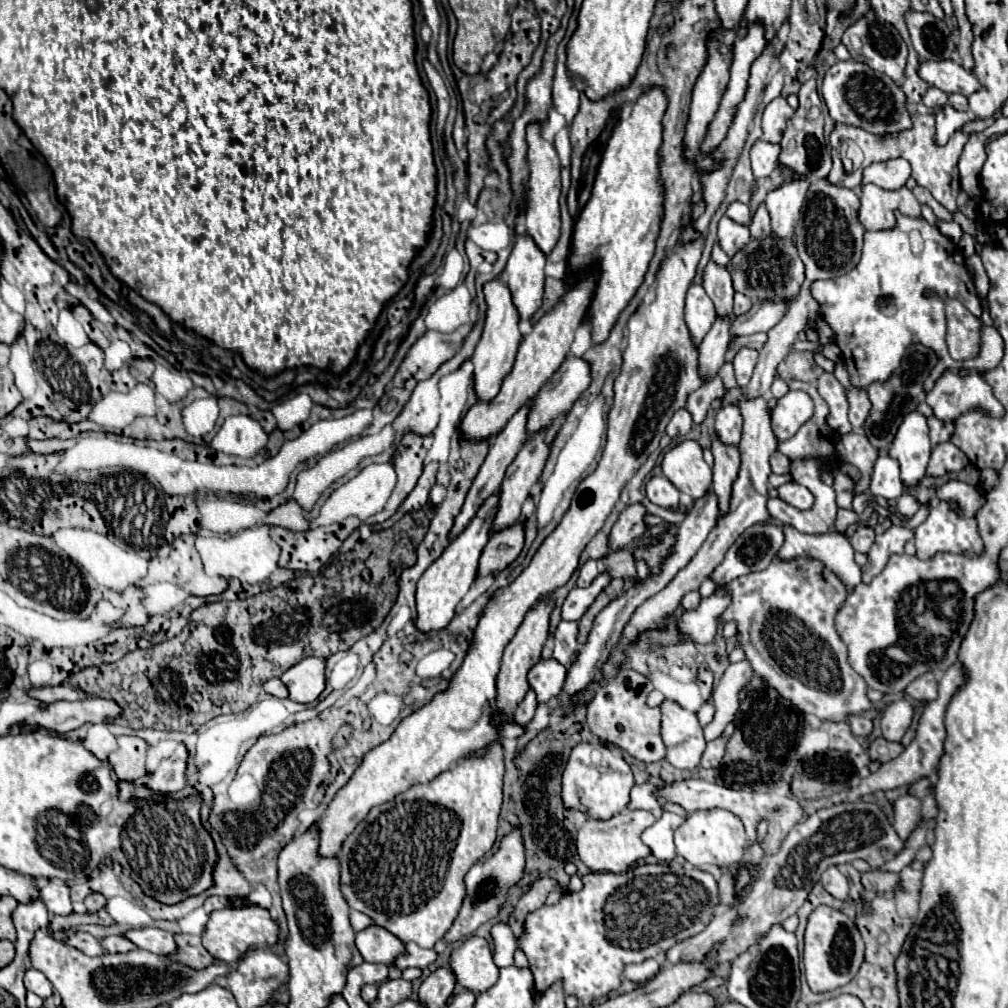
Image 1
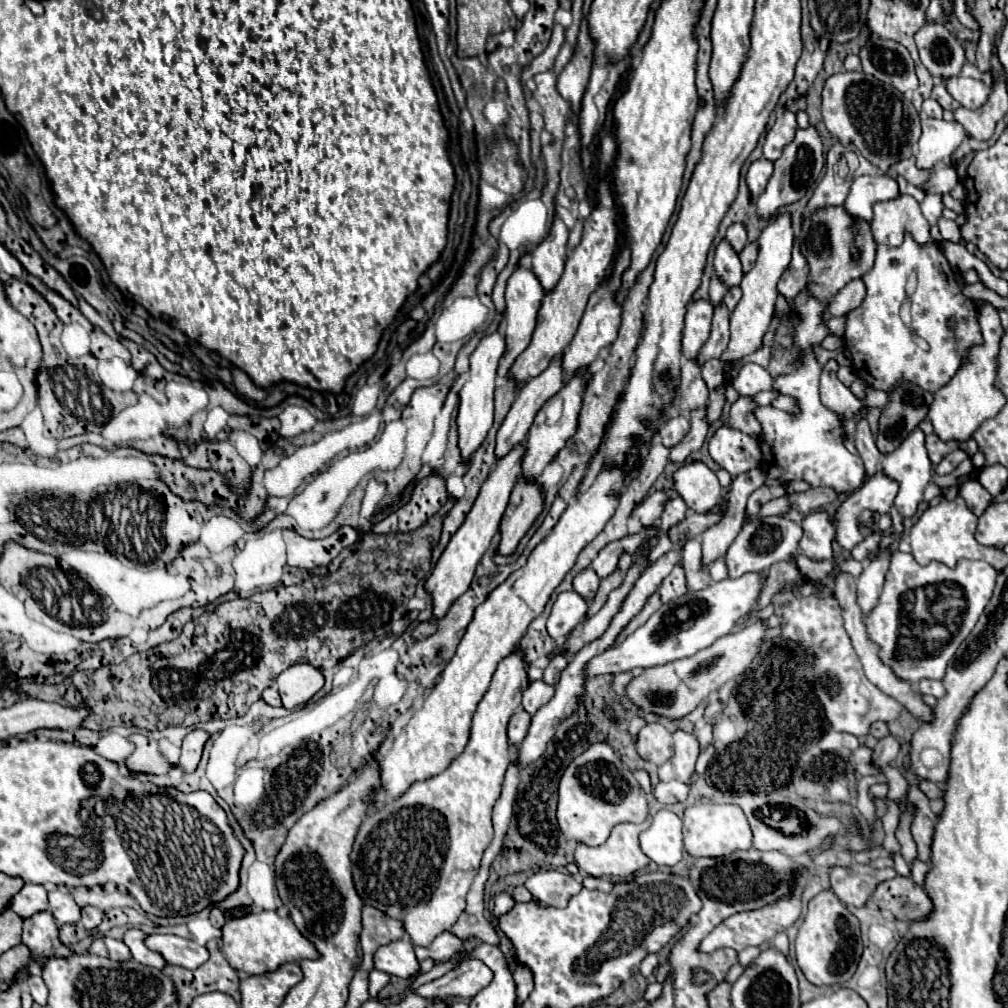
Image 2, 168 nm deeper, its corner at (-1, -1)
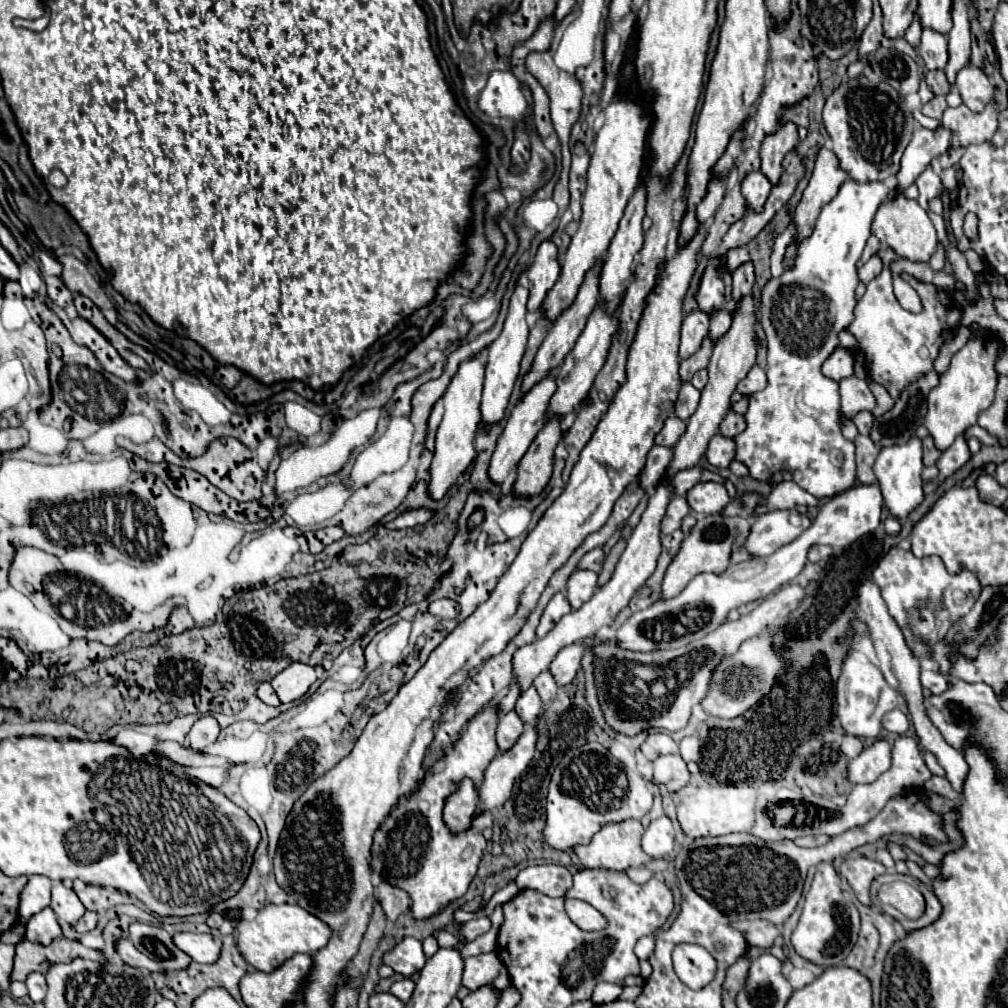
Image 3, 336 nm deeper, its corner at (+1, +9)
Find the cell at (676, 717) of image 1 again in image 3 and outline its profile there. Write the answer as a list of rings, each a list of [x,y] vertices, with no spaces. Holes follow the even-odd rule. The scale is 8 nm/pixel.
[[[661,756],[653,762],[655,774],[653,774],[653,782],[657,786],[667,788],[669,792],[679,792],[687,782],[689,782],[689,770],[687,764],[683,762],[683,758],[677,756]]]

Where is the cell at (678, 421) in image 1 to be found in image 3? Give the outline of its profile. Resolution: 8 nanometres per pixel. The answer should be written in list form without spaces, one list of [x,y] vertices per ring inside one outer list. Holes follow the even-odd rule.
[[[671,416],[671,418],[667,418],[665,420],[665,426],[663,426],[663,430],[657,434],[657,438],[655,438],[655,444],[657,446],[675,446],[677,444],[677,440],[683,436],[683,432],[685,432],[685,422],[681,422],[679,418],[675,418],[675,416]]]

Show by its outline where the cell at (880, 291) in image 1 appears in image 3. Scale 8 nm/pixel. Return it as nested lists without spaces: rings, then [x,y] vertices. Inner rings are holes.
[[[885,248],[879,252],[879,256],[883,258],[885,266],[881,274],[867,284],[863,298],[857,302],[855,320],[851,322],[849,332],[859,340],[861,350],[865,352],[865,364],[873,382],[881,384],[891,394],[891,398],[897,400],[909,384],[917,382],[929,370],[933,370],[933,362],[939,354],[941,344],[945,342],[945,334],[947,338],[951,338],[955,326],[959,328],[961,312],[957,310],[951,296],[943,292],[941,288],[937,288],[935,284],[923,284],[923,282],[917,282],[909,274],[901,274],[901,278],[909,282],[913,290],[919,294],[921,304],[923,304],[923,310],[919,314],[905,312],[893,294],[891,272],[887,268],[891,260],[897,260],[897,254]]]

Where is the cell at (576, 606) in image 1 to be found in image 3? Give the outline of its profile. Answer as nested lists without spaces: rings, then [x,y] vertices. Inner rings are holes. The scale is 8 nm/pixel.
[[[563,592],[555,594],[555,596],[551,598],[551,602],[547,604],[543,616],[541,616],[541,622],[539,622],[539,626],[537,626],[537,638],[543,638],[543,636],[553,628],[551,624],[557,624],[557,622],[559,622],[565,614],[569,614],[569,612],[571,612],[571,606],[569,606],[565,594],[563,594]]]

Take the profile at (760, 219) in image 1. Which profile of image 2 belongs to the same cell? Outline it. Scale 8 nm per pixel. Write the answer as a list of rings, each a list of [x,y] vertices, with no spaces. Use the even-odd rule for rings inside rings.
[[[749,242],[749,244],[741,250],[739,258],[741,258],[743,270],[745,270],[745,272],[747,272],[747,270],[751,270],[751,268],[753,268],[753,264],[755,264],[755,260],[757,260],[757,242]]]

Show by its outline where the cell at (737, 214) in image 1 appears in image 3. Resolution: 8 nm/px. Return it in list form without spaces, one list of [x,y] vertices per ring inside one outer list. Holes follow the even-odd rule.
[[[741,246],[741,250],[729,250],[729,258],[727,258],[727,270],[735,272],[739,266],[743,266],[745,262],[749,262],[749,254],[747,254],[747,246]]]

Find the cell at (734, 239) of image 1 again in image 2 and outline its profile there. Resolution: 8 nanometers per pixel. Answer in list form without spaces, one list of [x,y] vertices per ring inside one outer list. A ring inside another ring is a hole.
[[[723,238],[715,250],[715,272],[719,272],[719,276],[723,276],[723,280],[727,280],[729,286],[741,284],[743,278],[741,260],[727,238]]]

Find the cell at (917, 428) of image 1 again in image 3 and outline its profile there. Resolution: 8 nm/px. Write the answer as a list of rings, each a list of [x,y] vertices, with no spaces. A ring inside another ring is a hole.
[[[909,438],[909,442],[899,444],[895,448],[883,448],[873,464],[873,472],[877,478],[877,484],[883,494],[885,508],[889,510],[891,516],[895,518],[907,518],[909,512],[913,512],[921,500],[923,500],[923,482],[921,482],[921,472],[923,472],[923,462],[921,462],[921,440],[919,438]]]

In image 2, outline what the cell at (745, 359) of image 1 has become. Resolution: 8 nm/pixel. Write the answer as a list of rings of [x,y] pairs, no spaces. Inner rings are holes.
[[[743,364],[741,372],[733,380],[733,388],[743,396],[755,396],[761,390],[769,390],[773,386],[773,378],[769,372],[757,364]]]

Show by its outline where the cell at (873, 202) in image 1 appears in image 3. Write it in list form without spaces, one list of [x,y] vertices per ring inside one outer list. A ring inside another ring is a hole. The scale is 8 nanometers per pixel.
[[[901,194],[881,204],[881,210],[873,220],[873,234],[881,240],[881,244],[893,248],[899,258],[905,258],[911,262],[927,264],[937,250],[937,232],[927,212],[917,204],[917,200],[907,200]]]

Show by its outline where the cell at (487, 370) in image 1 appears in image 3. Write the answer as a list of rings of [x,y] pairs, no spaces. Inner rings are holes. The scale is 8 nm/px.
[[[475,356],[459,366],[457,376],[451,380],[451,384],[443,396],[445,414],[439,424],[437,436],[435,436],[435,452],[433,452],[433,462],[429,468],[431,480],[429,480],[427,492],[429,492],[431,500],[441,500],[475,458],[473,440],[477,436],[477,426],[479,426],[479,418],[481,418],[479,404],[481,404],[483,378],[485,378],[485,364],[481,362],[481,356]]]

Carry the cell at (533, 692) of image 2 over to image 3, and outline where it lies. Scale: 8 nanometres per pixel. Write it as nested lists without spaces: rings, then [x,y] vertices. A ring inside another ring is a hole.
[[[535,686],[525,690],[525,694],[521,694],[515,704],[515,712],[519,714],[519,718],[523,720],[525,726],[531,726],[537,720],[541,708],[543,708],[543,704],[541,704],[541,698],[539,698]]]

